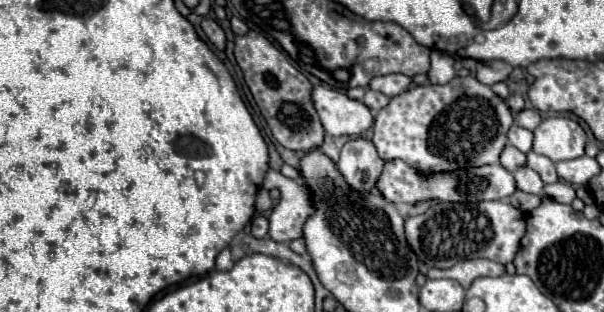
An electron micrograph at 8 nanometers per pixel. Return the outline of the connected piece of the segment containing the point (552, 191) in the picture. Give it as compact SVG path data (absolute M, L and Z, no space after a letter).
M557 181L553 185L547 185L543 191L545 191L547 197L551 197L559 203L571 203L575 199L575 189L565 181Z

